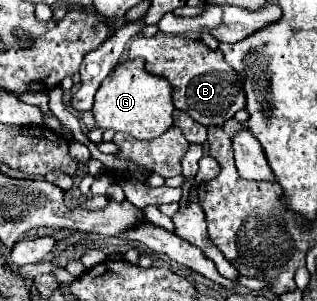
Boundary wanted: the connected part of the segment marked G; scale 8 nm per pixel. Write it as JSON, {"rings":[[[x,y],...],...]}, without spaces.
{"rings":[[[124,59],[114,67],[108,79],[102,81],[92,113],[102,129],[126,131],[132,133],[136,139],[156,139],[166,129],[172,127],[172,85],[158,75],[152,75],[144,67],[144,59]]]}

